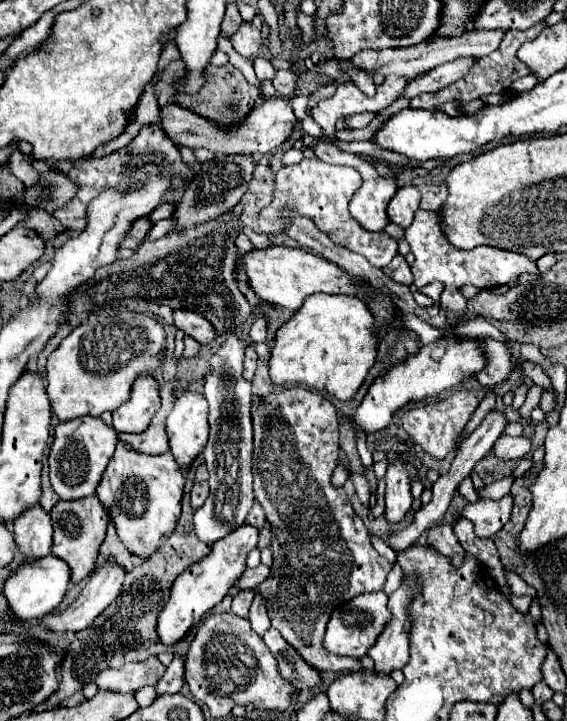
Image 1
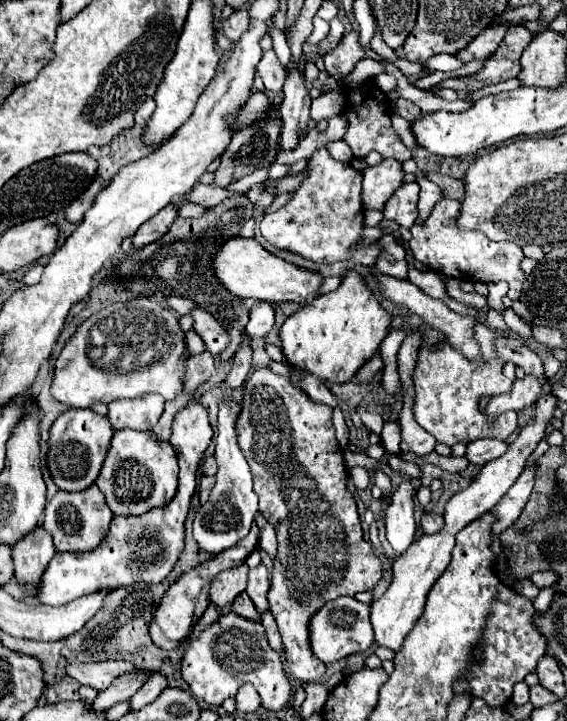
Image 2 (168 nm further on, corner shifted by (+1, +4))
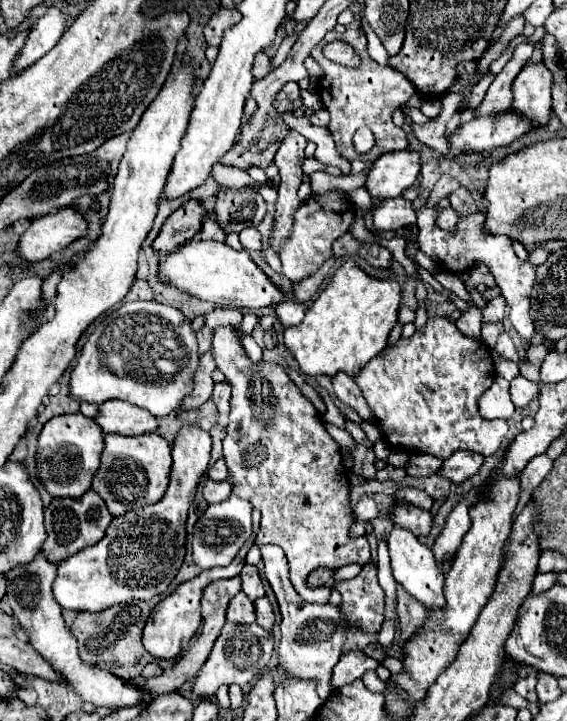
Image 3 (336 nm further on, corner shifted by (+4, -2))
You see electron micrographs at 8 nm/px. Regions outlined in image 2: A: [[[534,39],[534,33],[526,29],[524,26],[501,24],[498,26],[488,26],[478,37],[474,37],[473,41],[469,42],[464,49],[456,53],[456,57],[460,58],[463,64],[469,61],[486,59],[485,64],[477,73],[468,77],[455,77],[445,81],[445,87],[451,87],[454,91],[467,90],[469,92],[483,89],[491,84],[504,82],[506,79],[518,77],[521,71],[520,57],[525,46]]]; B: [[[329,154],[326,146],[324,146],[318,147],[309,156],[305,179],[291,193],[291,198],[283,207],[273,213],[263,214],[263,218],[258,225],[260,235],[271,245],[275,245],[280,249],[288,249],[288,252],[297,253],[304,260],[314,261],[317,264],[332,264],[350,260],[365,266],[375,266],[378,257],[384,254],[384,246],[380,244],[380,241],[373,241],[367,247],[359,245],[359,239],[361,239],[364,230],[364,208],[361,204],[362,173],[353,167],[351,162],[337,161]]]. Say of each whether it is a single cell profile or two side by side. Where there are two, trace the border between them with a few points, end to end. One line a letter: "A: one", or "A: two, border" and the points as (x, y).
A: two, border (508, 26), (496, 49), (485, 58)
B: one

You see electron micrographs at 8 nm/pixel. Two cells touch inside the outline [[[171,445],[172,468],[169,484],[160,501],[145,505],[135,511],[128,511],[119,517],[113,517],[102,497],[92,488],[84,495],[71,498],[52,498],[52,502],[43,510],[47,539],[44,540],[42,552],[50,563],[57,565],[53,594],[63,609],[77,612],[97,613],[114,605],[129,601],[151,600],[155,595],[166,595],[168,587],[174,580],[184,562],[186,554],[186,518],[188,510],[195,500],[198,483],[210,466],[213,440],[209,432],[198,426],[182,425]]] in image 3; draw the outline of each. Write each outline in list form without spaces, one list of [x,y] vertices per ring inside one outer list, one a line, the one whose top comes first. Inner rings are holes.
[[[182,425],[171,445],[172,468],[169,474],[169,484],[160,501],[145,505],[135,511],[128,511],[119,517],[113,517],[104,537],[96,543],[67,557],[57,566],[56,580],[53,583],[53,594],[63,609],[77,612],[97,613],[114,605],[129,601],[151,600],[155,595],[166,595],[168,587],[174,580],[184,562],[186,554],[186,518],[188,510],[195,500],[198,483],[210,466],[213,440],[209,432],[198,426]]]
[[[92,488],[87,489],[84,495],[71,498],[52,498],[52,502],[43,510],[47,539],[44,540],[42,552],[50,563],[57,566],[71,555],[96,545],[104,537],[113,515],[108,511],[108,506],[102,497],[97,495]]]

